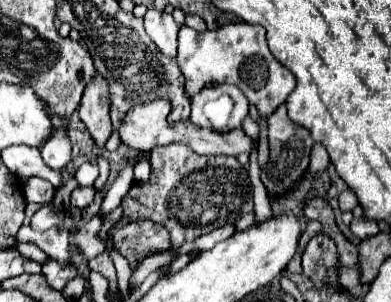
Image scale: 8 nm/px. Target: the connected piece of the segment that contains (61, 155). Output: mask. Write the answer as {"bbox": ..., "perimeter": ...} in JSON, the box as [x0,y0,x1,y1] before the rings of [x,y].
{"bbox":[42,115,72,171],"perimeter":[[[60,115],[52,117],[52,125],[54,125],[54,137],[48,141],[48,145],[44,145],[42,149],[42,159],[46,161],[46,165],[54,171],[62,171],[68,161],[70,161],[70,153],[72,153],[72,143],[66,131],[66,121],[60,119]]]}

